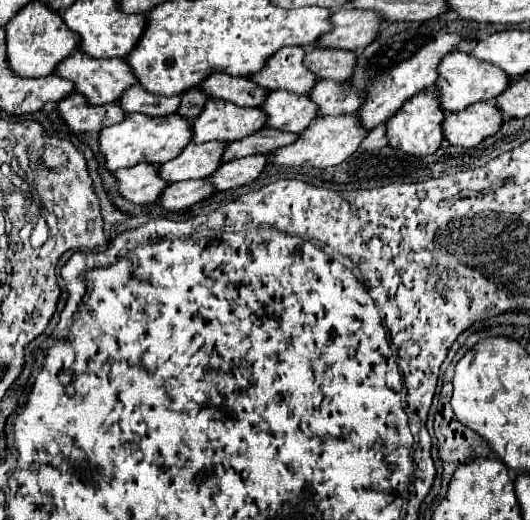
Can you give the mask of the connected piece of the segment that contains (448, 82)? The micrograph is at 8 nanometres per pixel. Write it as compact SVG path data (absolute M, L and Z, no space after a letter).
M462 51L448 53L438 67L438 75L440 77L436 81L436 89L440 91L442 109L448 113L462 111L480 101L496 99L510 85L510 79L506 77L506 73L502 73L502 69L498 69L496 65L490 65L486 61L480 61L470 53L462 53Z

